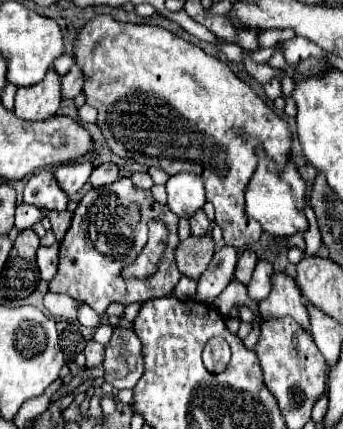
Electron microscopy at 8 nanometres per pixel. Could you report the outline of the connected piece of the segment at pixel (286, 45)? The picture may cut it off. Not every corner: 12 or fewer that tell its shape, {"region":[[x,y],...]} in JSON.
{"region":[[303,36],[281,42],[287,64],[309,58],[325,58],[315,44]]}

